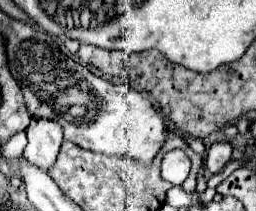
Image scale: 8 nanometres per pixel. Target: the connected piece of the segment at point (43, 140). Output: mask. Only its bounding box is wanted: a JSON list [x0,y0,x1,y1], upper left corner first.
[24,119,63,171]

